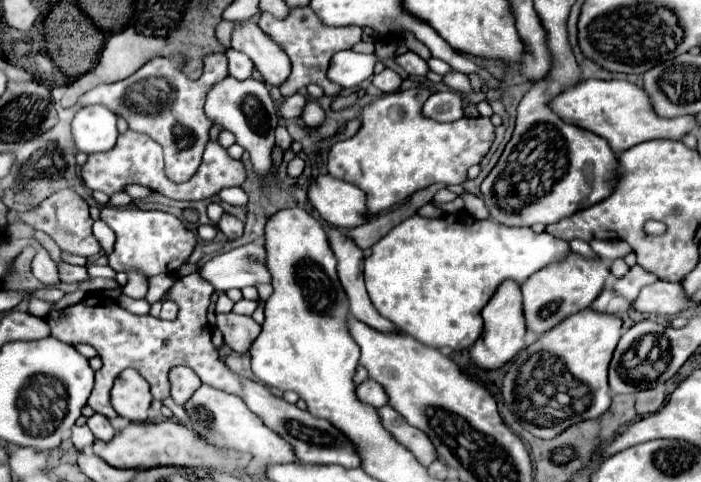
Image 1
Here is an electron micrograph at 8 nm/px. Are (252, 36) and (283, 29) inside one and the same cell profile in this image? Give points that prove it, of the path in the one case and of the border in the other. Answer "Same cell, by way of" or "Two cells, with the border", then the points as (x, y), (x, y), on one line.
Two cells, with the border (258, 24), (268, 36), (271, 36), (282, 47), (282, 50), (290, 59), (290, 75), (280, 87)

